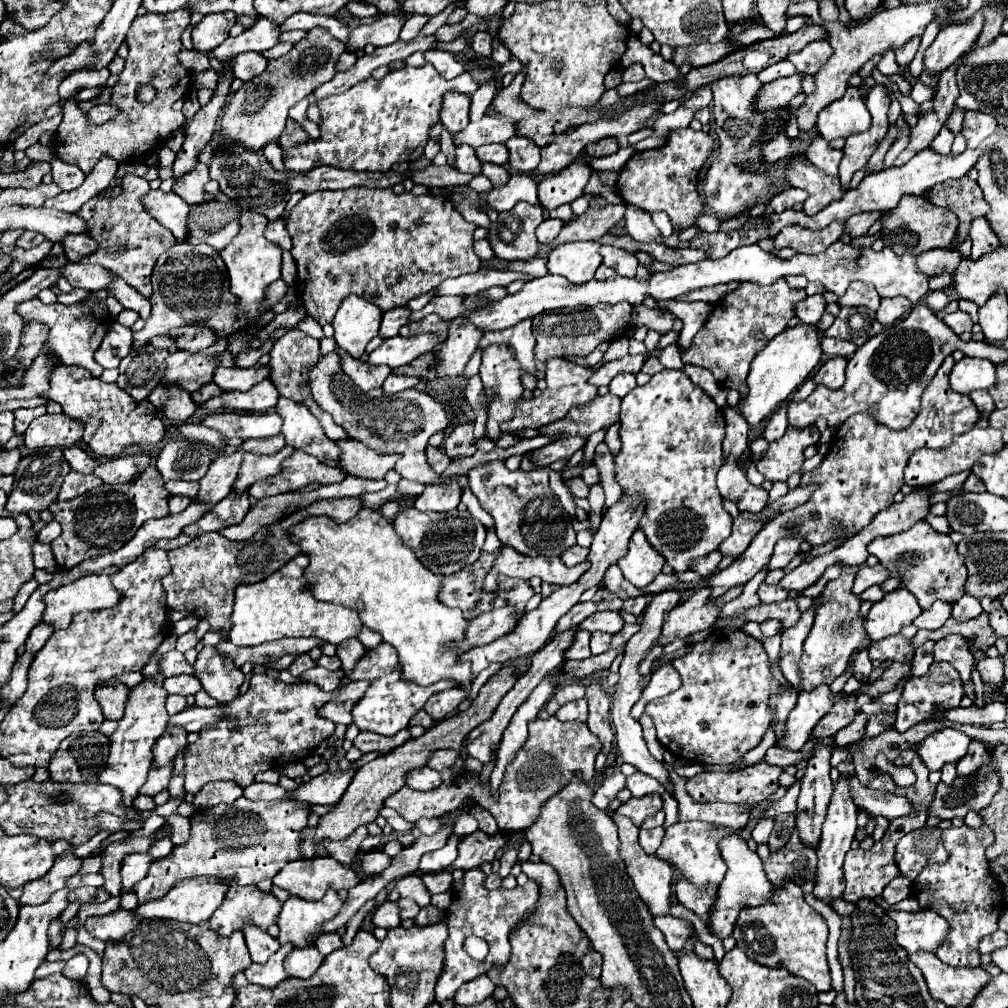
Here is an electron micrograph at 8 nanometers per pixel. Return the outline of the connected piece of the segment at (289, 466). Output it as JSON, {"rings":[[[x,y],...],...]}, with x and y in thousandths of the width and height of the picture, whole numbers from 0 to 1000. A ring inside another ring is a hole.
{"rings":[[[291,448],[279,461],[279,468],[269,472],[267,476],[257,476],[249,484],[249,492],[253,496],[275,492],[281,488],[293,488],[303,484],[309,478],[316,480],[334,480],[342,476],[342,468],[336,464],[328,464],[318,460],[313,452],[305,448]]]}

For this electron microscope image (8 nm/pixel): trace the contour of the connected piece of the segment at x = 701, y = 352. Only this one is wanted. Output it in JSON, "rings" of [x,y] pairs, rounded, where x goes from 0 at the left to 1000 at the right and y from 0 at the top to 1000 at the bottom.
{"rings":[[[771,278],[765,284],[733,282],[731,288],[727,288],[707,304],[705,313],[686,337],[686,343],[680,349],[676,347],[678,359],[705,367],[705,371],[717,385],[731,387],[735,395],[739,395],[739,375],[743,371],[747,353],[755,345],[759,345],[759,341],[767,337],[777,325],[781,325],[781,319],[787,315],[787,304],[799,294],[799,288],[783,286],[781,278]]]}

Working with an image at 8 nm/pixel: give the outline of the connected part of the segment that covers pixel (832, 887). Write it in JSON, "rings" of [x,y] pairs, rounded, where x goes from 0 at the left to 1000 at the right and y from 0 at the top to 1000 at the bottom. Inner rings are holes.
{"rings":[[[834,770],[832,776],[828,778],[826,790],[824,790],[824,798],[822,798],[822,806],[816,817],[816,831],[814,837],[811,841],[811,873],[809,873],[809,881],[807,887],[809,891],[820,895],[822,899],[826,897],[826,891],[834,891],[836,883],[838,883],[838,873],[836,873],[836,853],[840,843],[844,841],[846,829],[850,825],[850,800],[846,798],[844,790],[842,790],[842,770]]]}

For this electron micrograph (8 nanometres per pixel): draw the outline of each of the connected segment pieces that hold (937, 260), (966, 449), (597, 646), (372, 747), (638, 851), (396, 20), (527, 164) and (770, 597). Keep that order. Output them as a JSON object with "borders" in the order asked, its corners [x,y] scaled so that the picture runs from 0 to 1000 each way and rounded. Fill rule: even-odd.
{"borders":[[[[922,248],[922,250],[910,254],[910,262],[912,262],[914,270],[918,270],[920,274],[928,274],[934,270],[945,272],[949,262],[957,256],[961,256],[961,254],[955,254],[951,248]]],[[[965,425],[957,431],[945,433],[945,440],[938,446],[922,446],[922,444],[914,444],[910,448],[906,448],[900,464],[898,464],[898,480],[910,484],[916,480],[928,480],[932,476],[936,476],[941,470],[947,468],[955,468],[955,466],[963,466],[965,460],[975,452],[975,450],[987,450],[995,444],[995,435],[993,435],[993,427],[987,425]]],[[[590,627],[590,629],[586,631],[586,647],[588,647],[588,649],[602,647],[606,633],[608,633],[608,631],[604,631],[604,629],[600,629],[600,627]]],[[[398,724],[394,726],[392,730],[376,730],[376,728],[370,728],[370,726],[356,726],[356,730],[350,734],[350,740],[356,742],[360,748],[364,746],[386,746],[394,740],[398,740],[400,736],[404,736],[408,730],[406,730],[406,724]]],[[[608,808],[608,813],[610,813],[612,821],[614,821],[614,835],[616,835],[614,847],[616,847],[616,853],[620,855],[620,859],[622,859],[622,867],[626,869],[626,873],[628,873],[628,877],[630,877],[630,883],[634,885],[634,889],[638,891],[638,895],[644,899],[644,905],[646,905],[648,909],[664,907],[664,899],[666,899],[664,889],[666,889],[666,877],[668,877],[668,867],[670,867],[670,863],[668,863],[660,853],[656,853],[656,851],[652,851],[652,849],[644,849],[644,847],[638,845],[638,841],[636,841],[634,835],[632,835],[634,821],[632,821],[628,815],[624,815],[624,812],[620,812],[620,810],[610,810],[610,808]]],[[[386,14],[386,16],[378,16],[370,24],[354,26],[352,30],[348,30],[348,38],[344,42],[344,48],[360,50],[362,44],[370,44],[370,46],[390,44],[396,40],[396,32],[398,32],[402,20],[404,18],[400,14],[394,14],[394,16]]],[[[509,135],[501,141],[505,147],[505,165],[513,171],[527,171],[535,163],[535,145],[525,141],[523,137]]],[[[755,579],[755,583],[753,583],[753,593],[755,593],[755,597],[773,597],[773,595],[779,595],[783,591],[783,587],[779,585],[779,583],[773,583],[773,579],[771,581],[761,581],[761,579]]]]}

